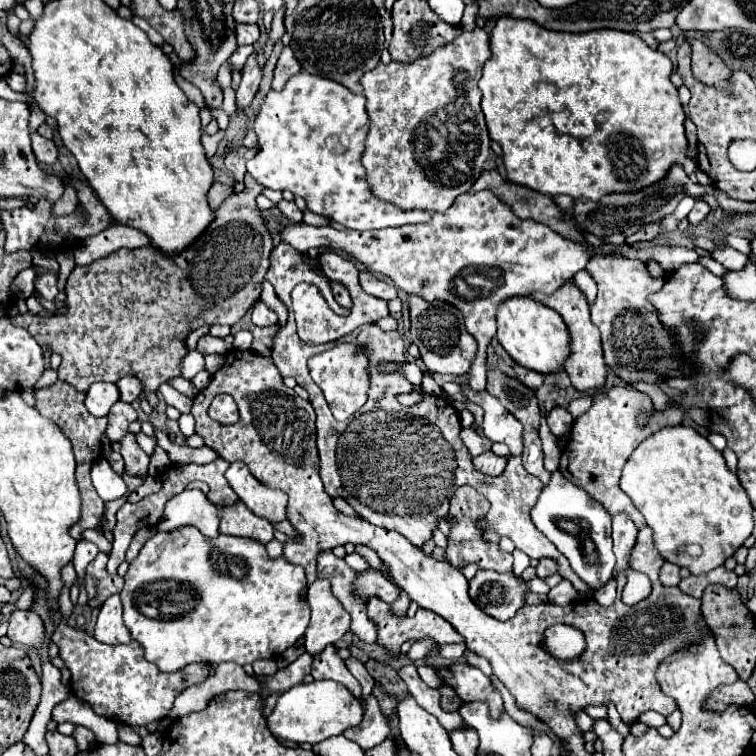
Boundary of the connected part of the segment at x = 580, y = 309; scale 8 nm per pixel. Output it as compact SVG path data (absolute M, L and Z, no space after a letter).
M570 281L564 287L560 287L558 293L552 295L534 295L536 301L540 301L542 305L558 311L564 319L564 323L568 325L570 331L570 345L572 345L572 353L570 353L570 363L566 363L566 373L574 385L576 391L580 393L594 393L604 389L606 383L606 375L608 375L608 367L602 359L602 347L600 347L600 331L598 327L594 327L592 319L590 319L590 303L586 299L586 295Z

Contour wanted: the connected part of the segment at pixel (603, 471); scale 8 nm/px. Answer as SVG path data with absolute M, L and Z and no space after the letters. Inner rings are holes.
M614 387L610 391L600 391L592 395L592 407L578 419L574 419L568 443L560 457L560 473L584 489L594 501L598 501L610 515L626 513L638 529L646 527L642 515L634 509L630 503L630 497L620 489L620 471L626 463L626 459L632 455L632 451L652 433L656 433L662 427L678 425L682 421L682 411L676 407L670 407L666 411L654 409L648 395L636 391L636 389L624 389ZM642 411L650 411L650 419L646 425L638 425L638 415Z

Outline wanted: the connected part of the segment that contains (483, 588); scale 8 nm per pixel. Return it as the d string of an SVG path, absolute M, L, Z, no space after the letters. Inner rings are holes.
M480 569L470 581L468 581L468 593L470 599L490 617L498 619L498 621L506 621L510 617L514 617L514 613L524 605L524 597L522 593L526 591L526 585L522 579L514 577L512 573L494 573L494 571L484 571Z

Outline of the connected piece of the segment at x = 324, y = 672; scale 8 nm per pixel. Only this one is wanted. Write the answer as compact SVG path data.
M328 645L322 653L312 657L312 677L314 679L332 679L346 685L356 697L360 697L360 687L354 675L348 671L344 659L338 655L336 645Z

